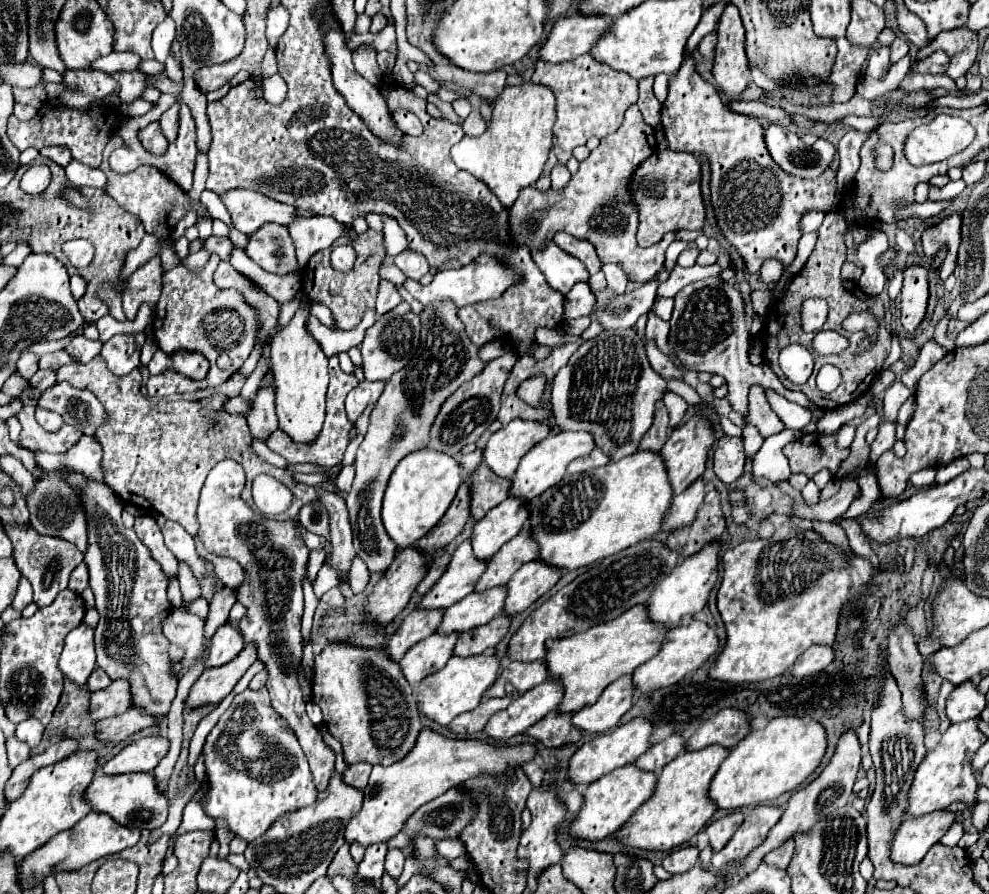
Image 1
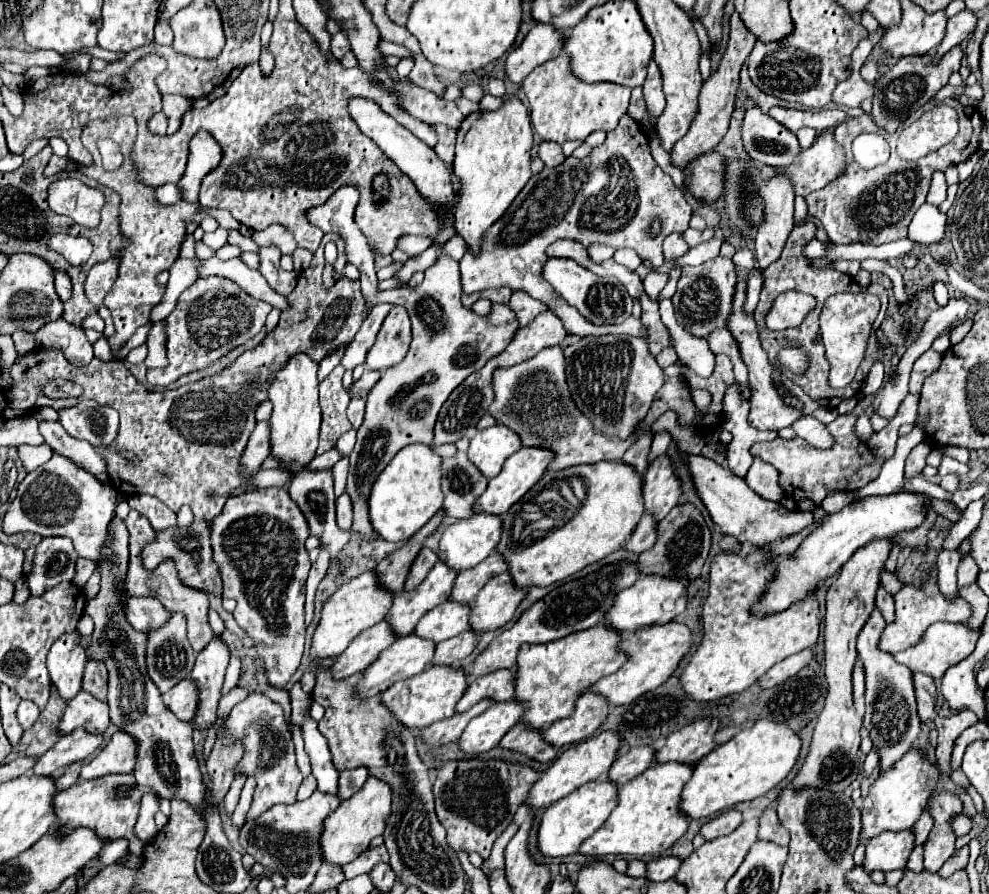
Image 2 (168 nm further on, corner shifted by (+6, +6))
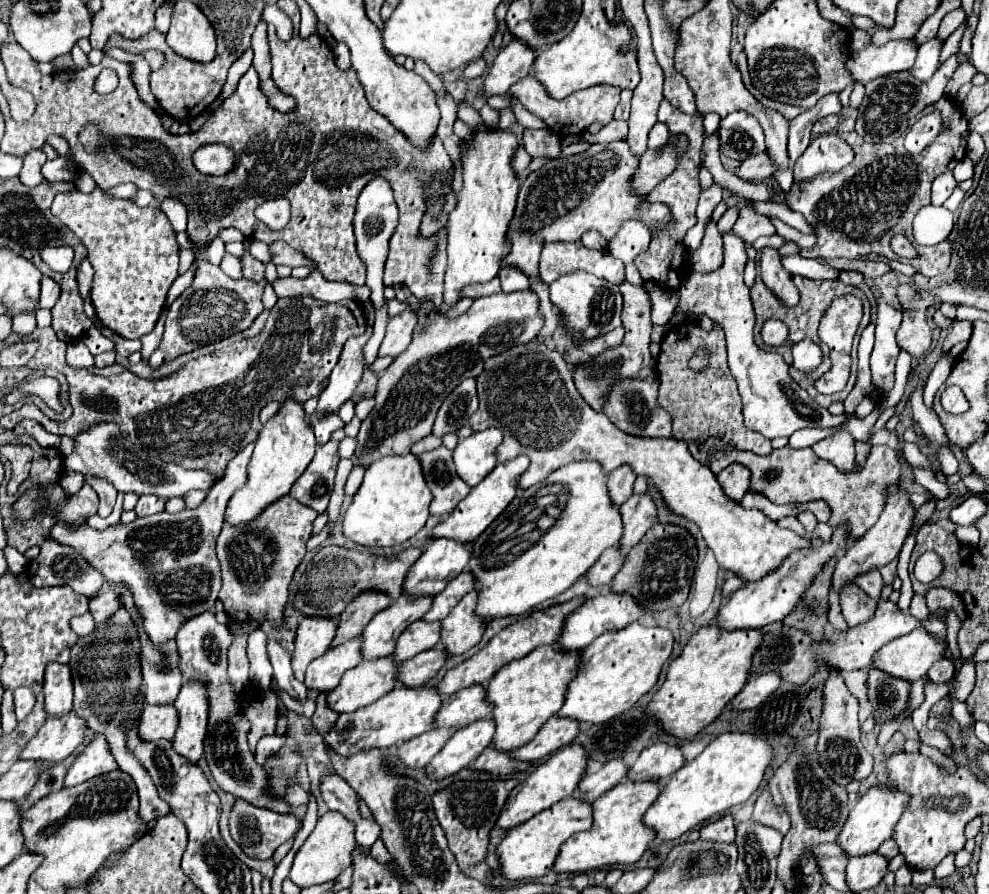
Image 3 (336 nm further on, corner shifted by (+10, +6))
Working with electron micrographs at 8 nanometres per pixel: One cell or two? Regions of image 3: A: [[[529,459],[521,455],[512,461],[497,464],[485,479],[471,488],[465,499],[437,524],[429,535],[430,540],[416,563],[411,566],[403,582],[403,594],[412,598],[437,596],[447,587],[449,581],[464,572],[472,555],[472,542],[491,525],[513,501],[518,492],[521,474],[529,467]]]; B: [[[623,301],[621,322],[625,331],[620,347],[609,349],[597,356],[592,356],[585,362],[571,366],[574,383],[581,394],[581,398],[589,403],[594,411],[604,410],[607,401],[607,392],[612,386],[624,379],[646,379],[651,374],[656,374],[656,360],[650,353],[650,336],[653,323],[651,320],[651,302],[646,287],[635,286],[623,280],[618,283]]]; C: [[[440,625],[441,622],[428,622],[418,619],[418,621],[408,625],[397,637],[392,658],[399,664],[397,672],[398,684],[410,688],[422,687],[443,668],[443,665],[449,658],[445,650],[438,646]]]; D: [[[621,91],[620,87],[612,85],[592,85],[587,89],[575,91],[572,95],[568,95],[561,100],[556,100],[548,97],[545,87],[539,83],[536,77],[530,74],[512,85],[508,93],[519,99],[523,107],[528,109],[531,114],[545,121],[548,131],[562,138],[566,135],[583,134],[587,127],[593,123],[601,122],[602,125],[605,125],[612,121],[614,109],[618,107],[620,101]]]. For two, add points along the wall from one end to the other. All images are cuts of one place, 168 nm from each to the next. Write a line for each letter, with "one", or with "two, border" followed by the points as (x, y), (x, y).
A: two, border (430, 539), (437, 537), (453, 538), (458, 542), (471, 544)
B: one
C: two, border (437, 646), (422, 650), (403, 660), (399, 665)
D: one

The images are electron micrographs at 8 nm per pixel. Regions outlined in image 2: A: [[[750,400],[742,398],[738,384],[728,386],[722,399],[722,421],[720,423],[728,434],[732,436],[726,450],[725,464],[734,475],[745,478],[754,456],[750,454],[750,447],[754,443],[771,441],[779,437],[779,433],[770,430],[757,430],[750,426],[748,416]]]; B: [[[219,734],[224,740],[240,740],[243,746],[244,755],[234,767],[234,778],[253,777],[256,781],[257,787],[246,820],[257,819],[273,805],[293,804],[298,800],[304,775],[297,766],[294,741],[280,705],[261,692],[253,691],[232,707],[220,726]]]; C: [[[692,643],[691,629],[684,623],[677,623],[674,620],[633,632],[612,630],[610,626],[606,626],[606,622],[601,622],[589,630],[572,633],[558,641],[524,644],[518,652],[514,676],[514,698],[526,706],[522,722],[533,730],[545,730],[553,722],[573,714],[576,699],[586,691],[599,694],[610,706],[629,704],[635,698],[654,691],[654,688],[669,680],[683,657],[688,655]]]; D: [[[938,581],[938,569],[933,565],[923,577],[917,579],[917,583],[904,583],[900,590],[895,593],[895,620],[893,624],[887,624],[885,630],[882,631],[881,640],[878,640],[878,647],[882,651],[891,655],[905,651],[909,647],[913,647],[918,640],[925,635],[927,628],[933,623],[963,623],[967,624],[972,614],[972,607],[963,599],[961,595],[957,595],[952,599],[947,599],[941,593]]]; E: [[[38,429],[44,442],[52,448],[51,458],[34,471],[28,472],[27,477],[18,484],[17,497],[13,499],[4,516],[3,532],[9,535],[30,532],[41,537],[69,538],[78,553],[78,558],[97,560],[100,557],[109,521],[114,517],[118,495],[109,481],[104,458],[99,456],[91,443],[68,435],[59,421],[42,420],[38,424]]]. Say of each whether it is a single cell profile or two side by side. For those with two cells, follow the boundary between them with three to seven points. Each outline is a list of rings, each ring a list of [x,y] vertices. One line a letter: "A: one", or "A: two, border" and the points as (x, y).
A: one
B: one
C: two, border (622, 632), (618, 647), (627, 655), (625, 662), (616, 671), (599, 678), (587, 690)
D: one
E: two, border (52, 450), (56, 450), (65, 457), (70, 458), (99, 481), (109, 482)

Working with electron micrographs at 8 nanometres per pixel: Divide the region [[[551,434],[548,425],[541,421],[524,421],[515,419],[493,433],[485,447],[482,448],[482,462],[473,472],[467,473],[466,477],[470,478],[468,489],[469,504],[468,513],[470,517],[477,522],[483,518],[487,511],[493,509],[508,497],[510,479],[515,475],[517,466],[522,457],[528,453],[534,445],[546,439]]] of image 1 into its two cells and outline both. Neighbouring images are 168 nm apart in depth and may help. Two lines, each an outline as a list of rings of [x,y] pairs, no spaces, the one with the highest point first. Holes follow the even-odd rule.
[[[515,419],[493,433],[482,448],[482,462],[492,473],[510,480],[522,457],[551,434],[541,421]]]
[[[483,462],[466,477],[470,478],[468,513],[475,522],[507,499],[510,480],[496,476]]]

